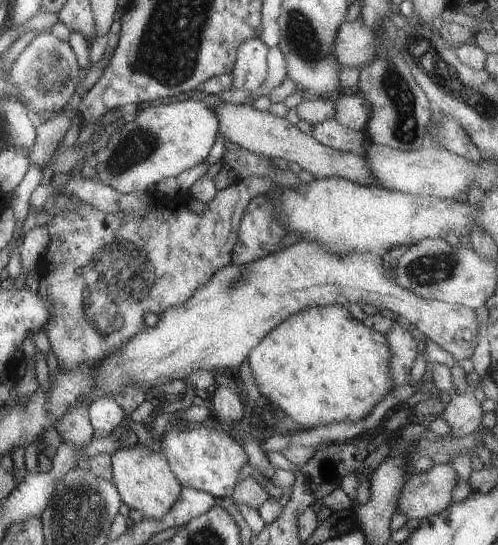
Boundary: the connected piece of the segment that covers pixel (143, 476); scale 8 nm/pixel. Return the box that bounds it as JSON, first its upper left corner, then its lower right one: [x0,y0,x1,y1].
[112,442,182,519]

